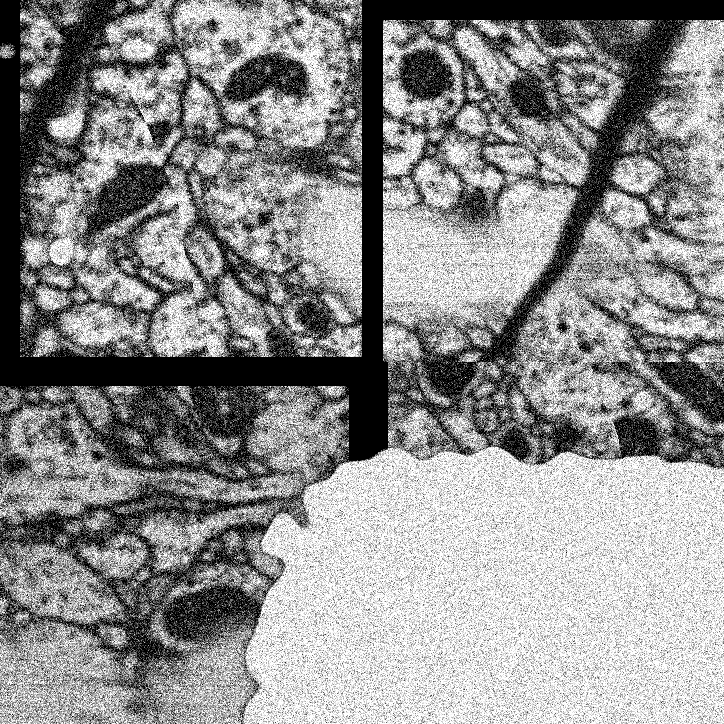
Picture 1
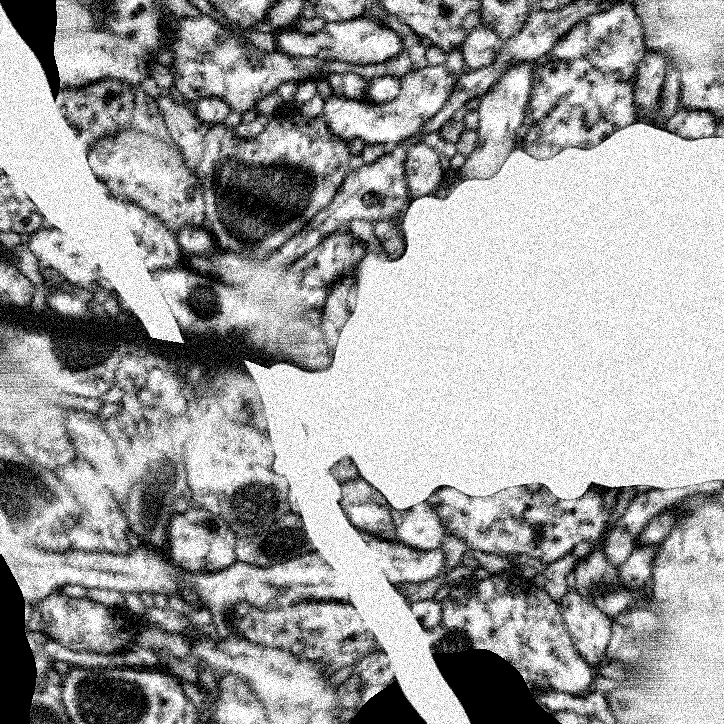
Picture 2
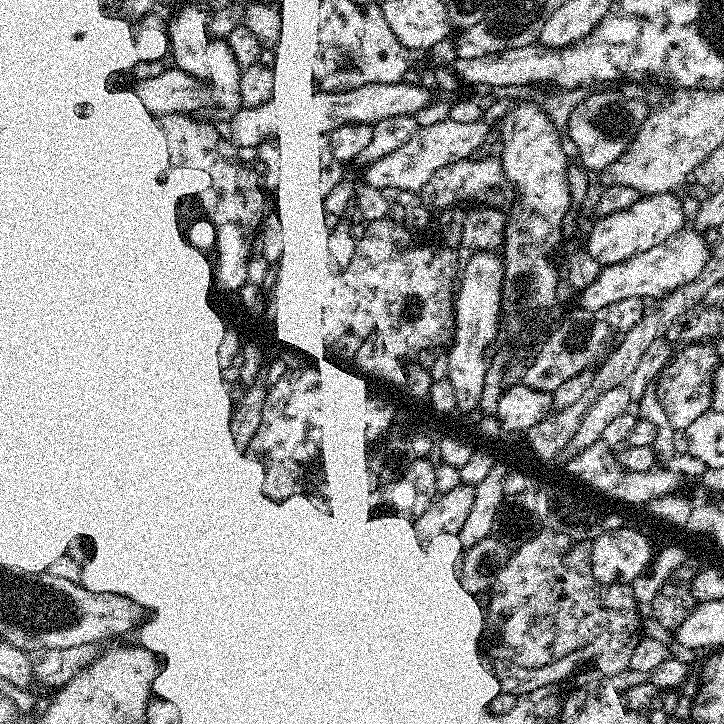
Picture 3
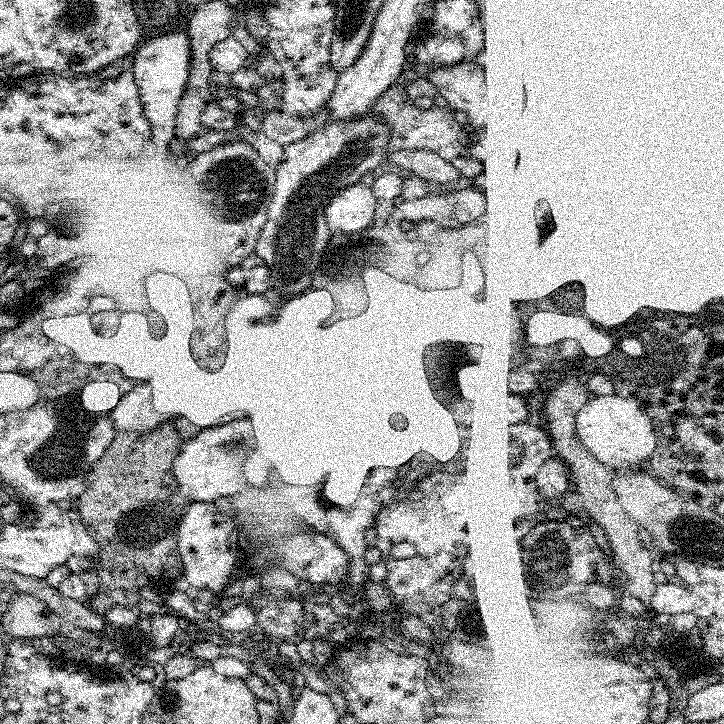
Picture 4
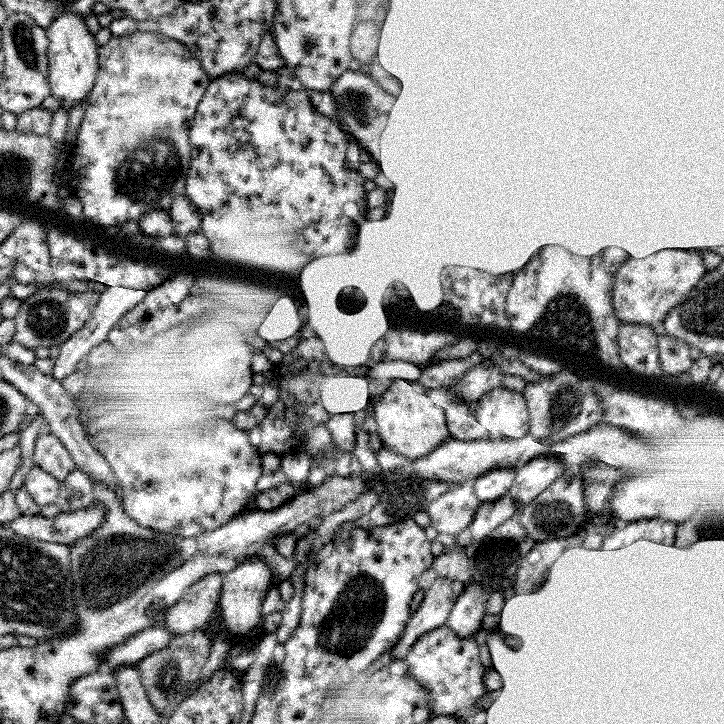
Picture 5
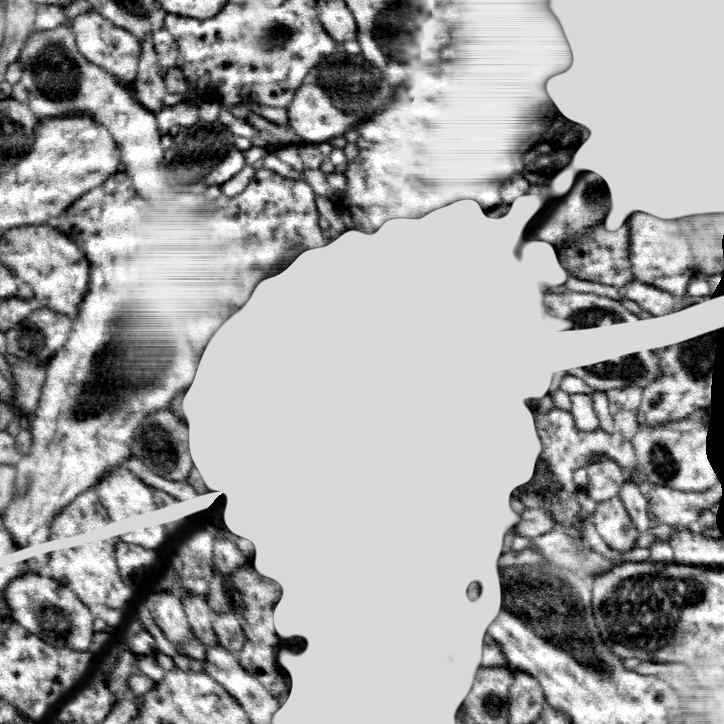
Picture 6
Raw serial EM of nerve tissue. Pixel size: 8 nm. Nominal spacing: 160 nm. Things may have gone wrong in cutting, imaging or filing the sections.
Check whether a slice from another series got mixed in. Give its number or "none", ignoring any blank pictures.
4

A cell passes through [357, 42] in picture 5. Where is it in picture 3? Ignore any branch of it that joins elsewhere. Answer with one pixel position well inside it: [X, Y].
[257, 85]

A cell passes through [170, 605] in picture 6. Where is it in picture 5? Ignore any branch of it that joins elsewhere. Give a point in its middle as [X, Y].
[466, 618]

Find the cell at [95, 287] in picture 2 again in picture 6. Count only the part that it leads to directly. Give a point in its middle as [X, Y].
[43, 256]

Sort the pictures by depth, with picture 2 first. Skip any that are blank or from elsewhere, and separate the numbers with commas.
2, 1, 3, 5, 6

